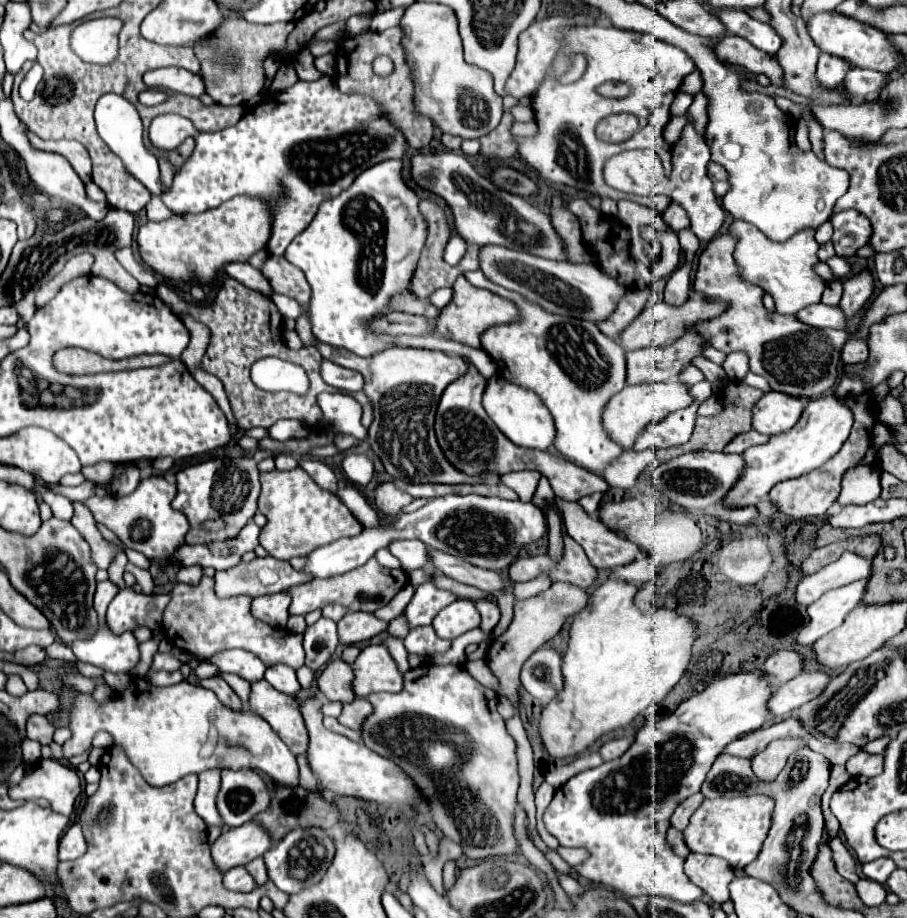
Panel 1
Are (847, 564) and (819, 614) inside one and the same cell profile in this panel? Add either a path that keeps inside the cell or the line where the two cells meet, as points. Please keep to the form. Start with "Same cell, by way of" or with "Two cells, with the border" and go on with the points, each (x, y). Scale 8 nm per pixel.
Two cells, with the border (807, 606), (817, 601), (826, 591), (849, 585), (863, 578), (869, 578)

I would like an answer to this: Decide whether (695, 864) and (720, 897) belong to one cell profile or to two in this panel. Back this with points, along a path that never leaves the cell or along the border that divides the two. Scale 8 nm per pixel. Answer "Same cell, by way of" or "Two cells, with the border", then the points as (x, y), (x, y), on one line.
Same cell, by way of (711, 881)

